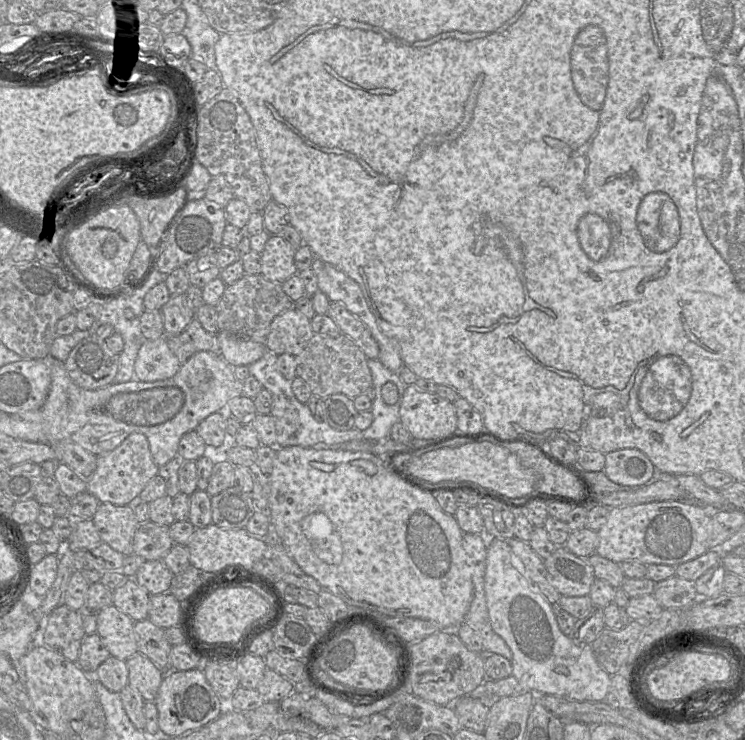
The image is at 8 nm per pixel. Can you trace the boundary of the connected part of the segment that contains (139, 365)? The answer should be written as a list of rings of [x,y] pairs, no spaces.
[[[167,337],[146,340],[140,347],[134,363],[134,375],[143,382],[153,382],[173,377],[180,362],[168,346]]]

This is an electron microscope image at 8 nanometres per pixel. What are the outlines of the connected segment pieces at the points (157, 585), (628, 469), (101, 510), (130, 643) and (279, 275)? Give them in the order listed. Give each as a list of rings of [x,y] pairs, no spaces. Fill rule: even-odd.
[[[146,560],[138,569],[134,579],[150,595],[170,591],[174,574],[163,560]]]
[[[631,448],[605,454],[604,472],[611,481],[627,488],[645,485],[658,475],[647,455]]]
[[[99,503],[92,521],[101,542],[124,556],[134,553],[134,537],[139,523],[132,505]]]
[[[113,604],[99,611],[96,633],[110,656],[127,661],[138,653],[135,621]]]
[[[270,235],[261,253],[261,273],[267,280],[283,283],[298,273],[295,265],[296,250],[279,235]]]

